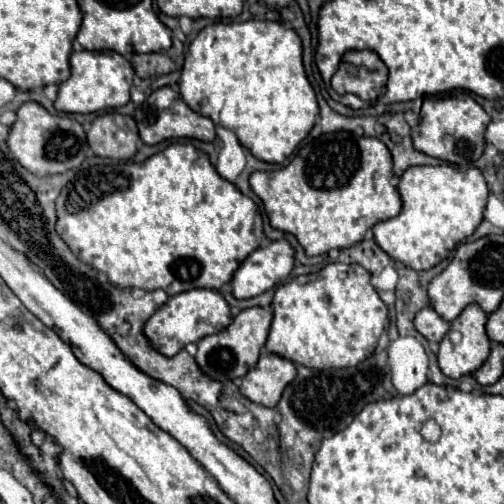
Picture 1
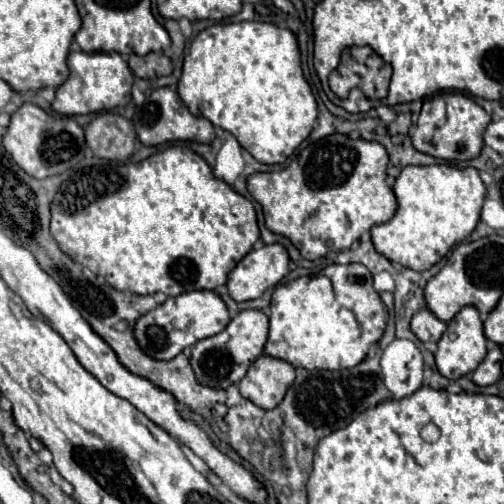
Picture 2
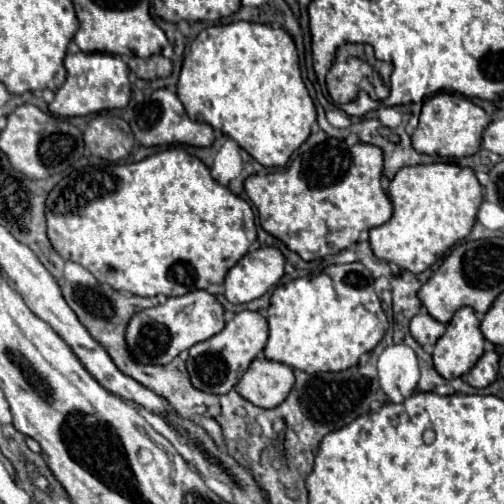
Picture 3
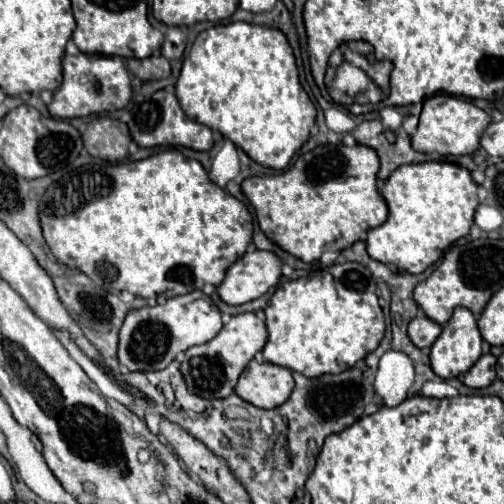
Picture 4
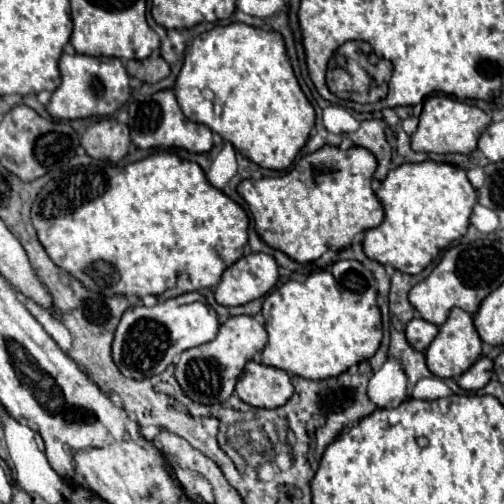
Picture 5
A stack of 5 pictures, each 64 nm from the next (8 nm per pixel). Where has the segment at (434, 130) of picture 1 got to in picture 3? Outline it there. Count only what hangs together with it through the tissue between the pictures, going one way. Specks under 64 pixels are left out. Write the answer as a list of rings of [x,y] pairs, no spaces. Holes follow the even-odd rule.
[[[436,94],[423,102],[418,128],[412,134],[412,146],[424,154],[438,154],[444,158],[472,156],[478,152],[482,142],[482,132],[490,124],[490,116],[468,98],[460,94]]]

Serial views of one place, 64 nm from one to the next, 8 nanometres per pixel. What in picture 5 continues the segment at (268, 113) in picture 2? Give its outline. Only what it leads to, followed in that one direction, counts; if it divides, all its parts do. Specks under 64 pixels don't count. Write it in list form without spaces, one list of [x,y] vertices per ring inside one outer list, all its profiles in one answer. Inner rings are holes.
[[[240,22],[214,26],[192,42],[174,94],[188,120],[208,126],[244,158],[270,170],[286,170],[294,162],[316,120],[292,72],[282,36]]]

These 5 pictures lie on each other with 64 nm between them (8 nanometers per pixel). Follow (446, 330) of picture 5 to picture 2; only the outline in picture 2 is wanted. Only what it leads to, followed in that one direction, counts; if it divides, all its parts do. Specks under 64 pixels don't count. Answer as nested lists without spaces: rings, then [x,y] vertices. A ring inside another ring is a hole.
[[[464,306],[448,324],[448,330],[438,342],[438,350],[434,354],[436,358],[436,368],[440,370],[442,376],[448,380],[456,380],[460,376],[466,376],[476,370],[480,360],[486,356],[486,336],[482,332],[482,320],[480,314],[476,314],[476,308]]]

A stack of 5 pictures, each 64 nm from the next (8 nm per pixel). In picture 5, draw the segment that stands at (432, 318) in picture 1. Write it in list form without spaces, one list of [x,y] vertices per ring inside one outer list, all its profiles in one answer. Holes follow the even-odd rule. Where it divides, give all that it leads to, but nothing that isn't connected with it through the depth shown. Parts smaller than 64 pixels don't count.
[[[412,318],[406,326],[406,340],[418,352],[424,352],[436,334],[438,334],[438,328],[422,318]]]

